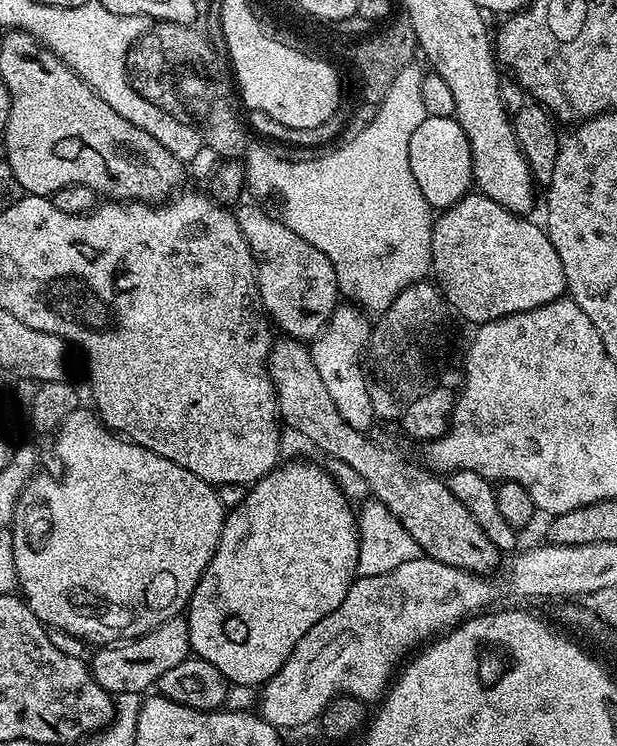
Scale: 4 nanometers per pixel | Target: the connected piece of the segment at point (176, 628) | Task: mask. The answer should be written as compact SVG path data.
M179 615L144 636L117 642L111 646L100 646L93 652L96 653L93 654L92 660L90 659L90 667L92 677L96 679L98 686L113 694L144 694L158 682L158 678L162 678L162 674L167 674L174 666L178 666L178 662L189 659L192 647L188 622L183 615Z

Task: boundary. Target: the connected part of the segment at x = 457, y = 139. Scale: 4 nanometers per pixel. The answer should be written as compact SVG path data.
M425 115L422 126L418 126L414 134L410 134L408 161L410 174L414 174L418 182L418 190L422 190L422 198L426 198L426 202L433 210L454 206L454 202L469 195L473 187L470 142L462 126L451 115Z

